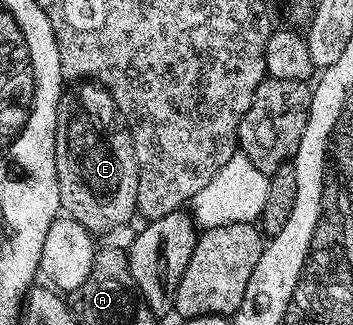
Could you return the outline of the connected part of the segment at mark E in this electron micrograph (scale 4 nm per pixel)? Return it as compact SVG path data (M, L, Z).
M83 79L72 87L64 88L57 107L57 131L55 132L55 162L57 163L57 191L62 212L75 220L92 235L106 235L113 227L131 225L137 210L137 183L139 168L127 123L119 113L117 103L109 91L91 79Z

